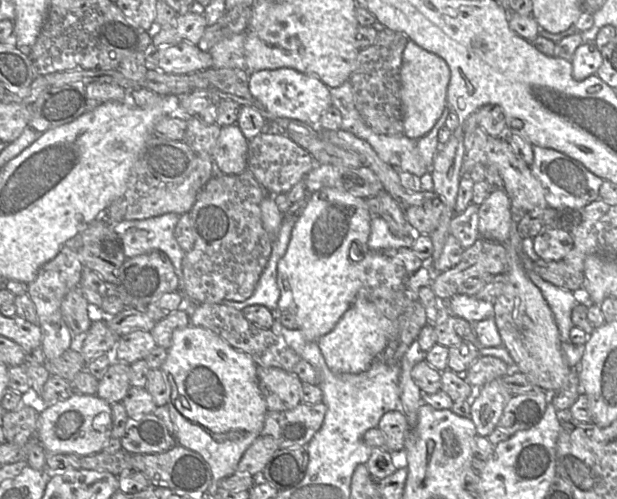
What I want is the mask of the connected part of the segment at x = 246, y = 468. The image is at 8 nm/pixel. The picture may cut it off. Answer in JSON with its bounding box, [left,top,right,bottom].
[236,436,279,477]

